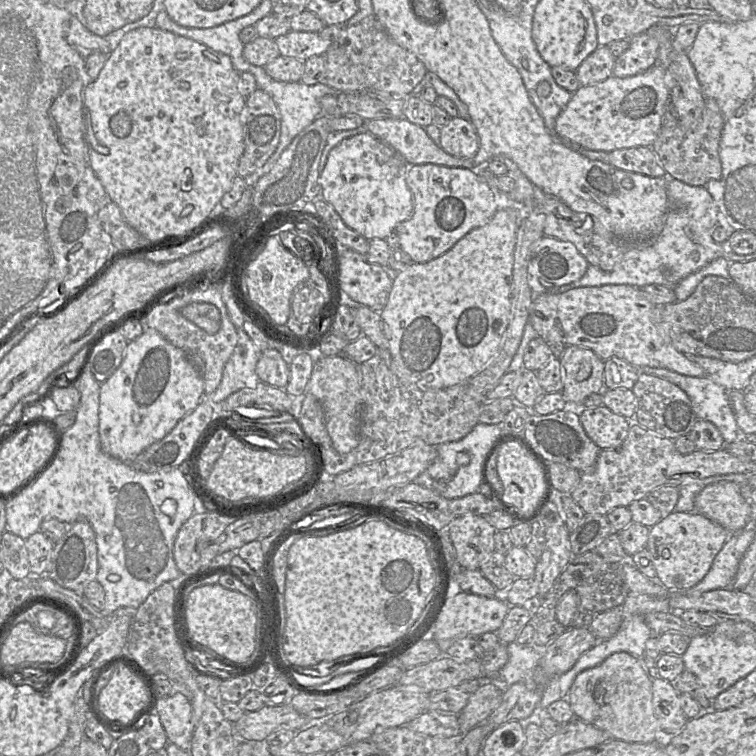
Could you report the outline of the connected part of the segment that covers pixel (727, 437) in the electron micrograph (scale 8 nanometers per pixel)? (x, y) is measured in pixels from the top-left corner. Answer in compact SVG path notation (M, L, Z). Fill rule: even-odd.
M665 368L639 369L680 387L690 398L696 416L713 423L719 429L725 444L744 439L744 435L748 435L737 425L727 390L709 378L687 376Z

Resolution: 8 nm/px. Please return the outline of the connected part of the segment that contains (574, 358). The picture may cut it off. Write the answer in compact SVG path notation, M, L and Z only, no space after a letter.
M565 345L559 358L562 369L562 395L568 404L582 404L591 394L604 387L604 361L592 350Z

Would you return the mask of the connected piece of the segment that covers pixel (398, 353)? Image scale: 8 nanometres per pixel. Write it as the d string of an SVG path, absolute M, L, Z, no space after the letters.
M499 208L493 217L484 225L474 228L458 240L452 248L441 256L424 263L414 263L404 271L399 272L393 281L388 302L380 312L385 324L385 335L388 340L388 350L393 363L400 371L419 388L442 389L467 382L472 376L483 369L497 352L506 331L510 314L510 286L512 282L512 268L514 248L516 243L517 216L515 210Z

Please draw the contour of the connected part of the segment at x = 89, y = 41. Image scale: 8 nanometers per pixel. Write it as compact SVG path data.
M73 15L69 22L66 40L84 58L94 52L111 53L111 43L105 37L87 30Z

